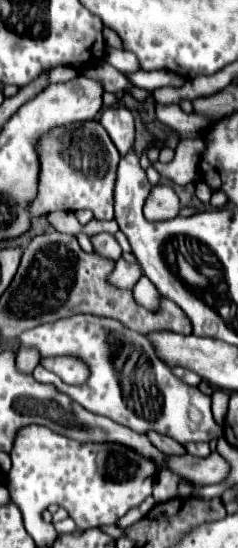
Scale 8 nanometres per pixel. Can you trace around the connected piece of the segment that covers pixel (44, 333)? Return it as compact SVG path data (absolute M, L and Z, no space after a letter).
M74 314L52 324L40 324L20 334L20 348L36 348L40 358L74 356L82 360L88 366L90 376L80 386L64 384L60 376L52 374L42 364L34 368L32 376L38 382L52 384L94 414L108 416L140 434L152 430L166 434L180 444L210 442L214 436L222 436L222 428L212 418L212 398L196 386L180 382L180 378L172 374L172 368L166 366L166 362L160 362L154 346L144 334L116 322L114 318Z

